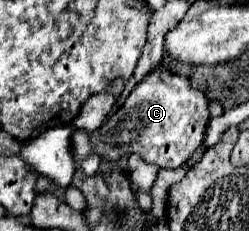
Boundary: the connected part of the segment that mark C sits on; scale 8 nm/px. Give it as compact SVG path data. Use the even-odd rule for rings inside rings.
M158 67L152 71L144 83L138 83L134 91L126 97L124 105L94 133L76 129L72 135L72 155L76 163L88 159L90 155L100 155L102 159L116 161L126 153L138 153L146 161L158 167L176 169L182 167L188 155L204 141L204 129L208 123L208 99L200 89L194 89L188 79Z

